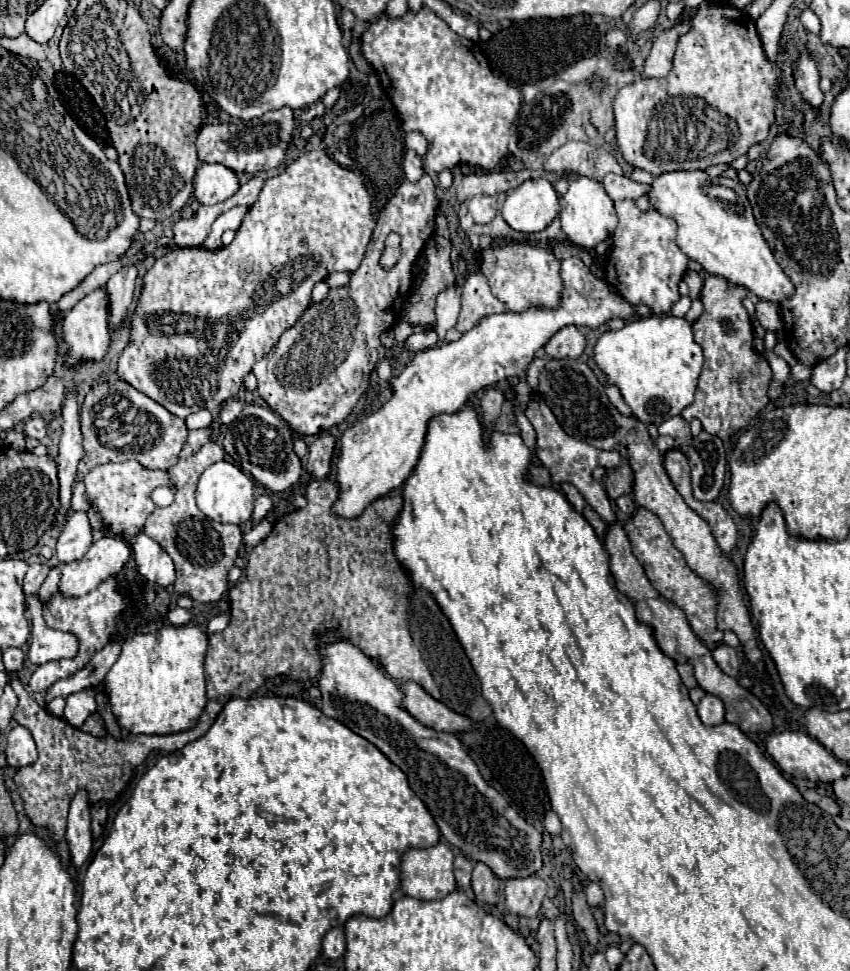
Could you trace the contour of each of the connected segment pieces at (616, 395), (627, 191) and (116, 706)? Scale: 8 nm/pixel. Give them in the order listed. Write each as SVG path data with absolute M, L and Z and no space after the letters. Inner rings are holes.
M606 385L606 395L608 395L608 399L610 399L610 403L624 415L624 417L632 417L632 411L630 411L630 407L624 403L624 399L622 399L622 395L620 395L620 391L616 389L616 387L612 387L612 385Z
M608 173L602 179L602 185L608 193L610 199L638 199L640 195L646 195L650 191L650 185L642 185L642 183L634 183L628 177L620 177L614 173Z
M198 625L184 627L162 627L156 633L134 635L124 641L122 655L112 665L106 675L106 693L112 703L112 711L118 723L138 735L174 735L192 729L206 707L206 677L204 677L204 657L208 647L208 635Z

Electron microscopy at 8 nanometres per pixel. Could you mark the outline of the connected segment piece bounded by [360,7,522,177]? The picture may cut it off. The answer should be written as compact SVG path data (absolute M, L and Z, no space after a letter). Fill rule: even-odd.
M422 7L420 11L410 9L402 17L390 17L382 13L376 21L366 25L366 31L360 37L360 45L364 59L378 73L382 89L388 93L402 117L402 131L418 131L426 137L430 145L424 157L426 173L436 177L440 171L452 169L458 163L468 163L492 171L508 153L510 127L522 105L520 91L508 81L496 77L478 45L456 35L430 7Z

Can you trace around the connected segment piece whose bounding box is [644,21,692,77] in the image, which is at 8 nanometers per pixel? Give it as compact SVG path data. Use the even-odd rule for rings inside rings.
M682 21L670 29L664 29L652 43L650 55L644 63L644 75L646 77L666 77L672 69L672 57L678 43L678 37L686 35L690 31L692 21Z

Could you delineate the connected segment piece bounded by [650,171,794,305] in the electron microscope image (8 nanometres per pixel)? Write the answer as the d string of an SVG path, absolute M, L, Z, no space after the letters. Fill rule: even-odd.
M704 171L664 173L652 183L650 201L652 207L658 209L662 215L676 219L678 247L690 259L698 261L702 269L706 269L710 275L720 275L734 285L742 285L756 299L774 305L780 305L794 295L794 283L790 281L790 277L786 277L786 273L782 273L770 245L766 243L754 221L752 205L746 199L746 185L742 185L736 177L722 175L710 179ZM712 185L732 189L736 193L736 201L710 197L706 189Z

